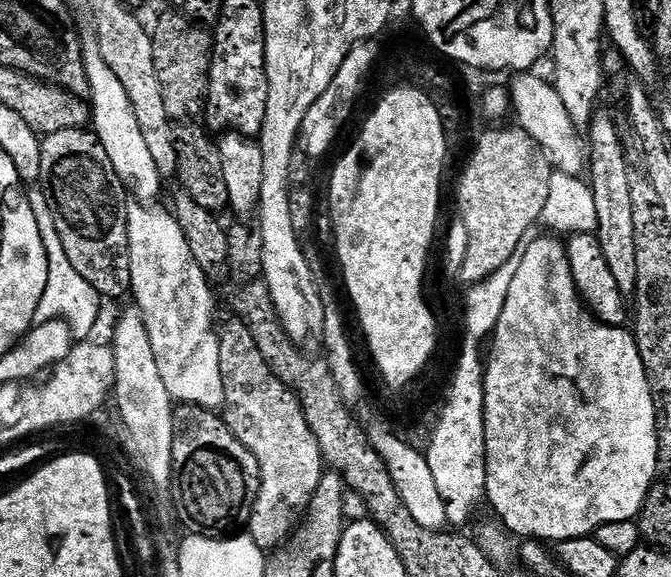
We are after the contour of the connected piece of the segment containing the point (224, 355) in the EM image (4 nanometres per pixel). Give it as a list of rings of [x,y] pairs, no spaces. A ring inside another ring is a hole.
[[[248,342],[245,343],[245,348],[240,348],[237,352],[221,351],[220,369],[224,391],[222,419],[234,438],[242,442],[242,446],[254,456],[260,467],[260,489],[252,504],[246,532],[259,548],[275,550],[296,531],[308,511],[310,498],[314,498],[314,490],[318,490],[318,482],[326,471],[324,458],[310,426],[306,426],[306,414],[302,414],[302,406],[293,392],[274,375],[270,366],[266,366],[266,358],[258,354],[258,346]]]

